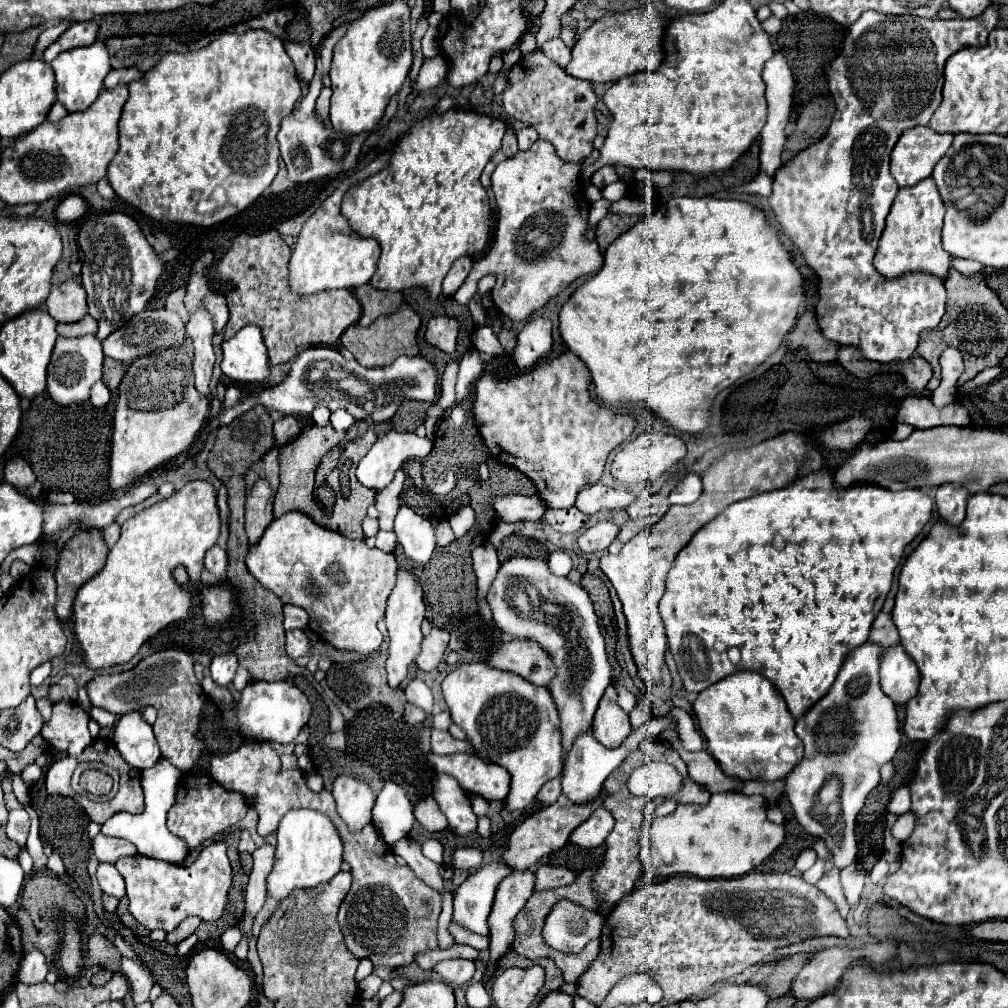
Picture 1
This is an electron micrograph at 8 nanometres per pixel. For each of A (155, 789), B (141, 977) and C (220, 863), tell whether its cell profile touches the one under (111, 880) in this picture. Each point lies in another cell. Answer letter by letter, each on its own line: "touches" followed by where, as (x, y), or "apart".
A: apart
B: apart
C: touches (122, 877)

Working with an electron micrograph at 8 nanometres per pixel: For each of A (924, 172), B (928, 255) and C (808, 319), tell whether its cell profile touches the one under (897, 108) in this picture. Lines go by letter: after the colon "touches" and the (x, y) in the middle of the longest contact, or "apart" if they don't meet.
A: touches (892, 150)
B: touches (877, 247)
C: touches (822, 332)

